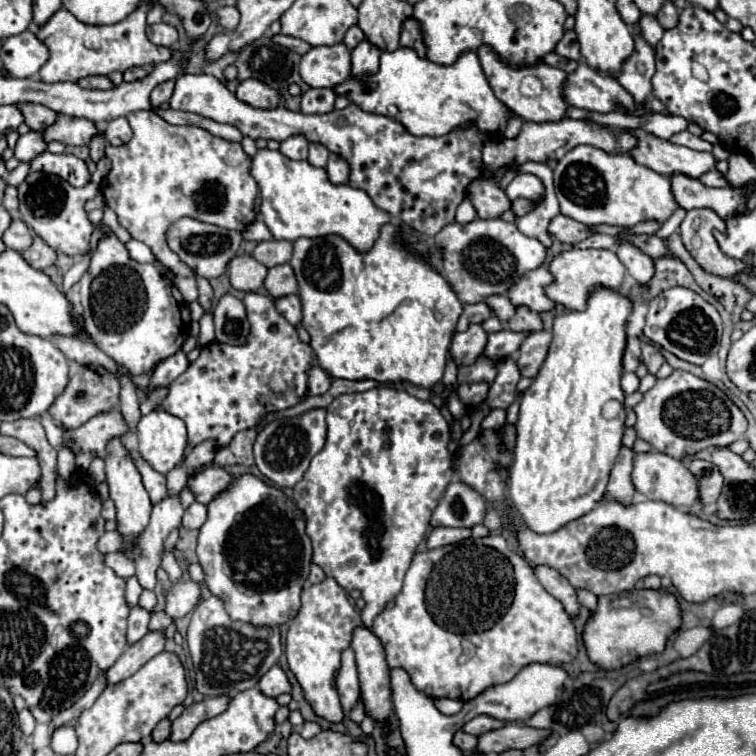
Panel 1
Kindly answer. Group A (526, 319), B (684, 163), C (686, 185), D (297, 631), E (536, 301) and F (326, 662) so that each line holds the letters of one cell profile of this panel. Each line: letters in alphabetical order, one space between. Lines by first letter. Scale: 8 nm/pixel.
A
B
C
D F
E

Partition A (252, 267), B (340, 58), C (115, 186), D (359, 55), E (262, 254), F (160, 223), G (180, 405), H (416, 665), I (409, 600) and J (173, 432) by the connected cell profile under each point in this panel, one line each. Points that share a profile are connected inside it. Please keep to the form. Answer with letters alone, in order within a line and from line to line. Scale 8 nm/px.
A
B
C F
D
E
G
H I
J

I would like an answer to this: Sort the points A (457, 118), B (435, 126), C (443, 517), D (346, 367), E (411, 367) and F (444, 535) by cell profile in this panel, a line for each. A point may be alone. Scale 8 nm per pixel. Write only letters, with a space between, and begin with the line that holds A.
A B
C
D E
F

